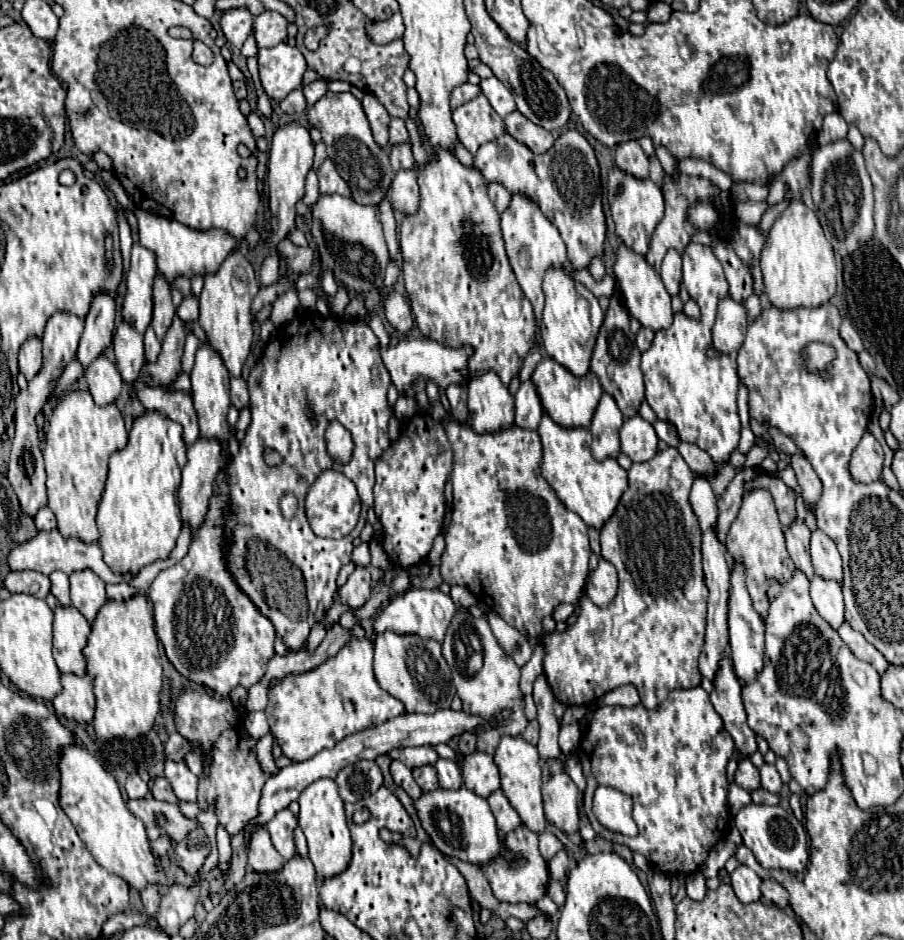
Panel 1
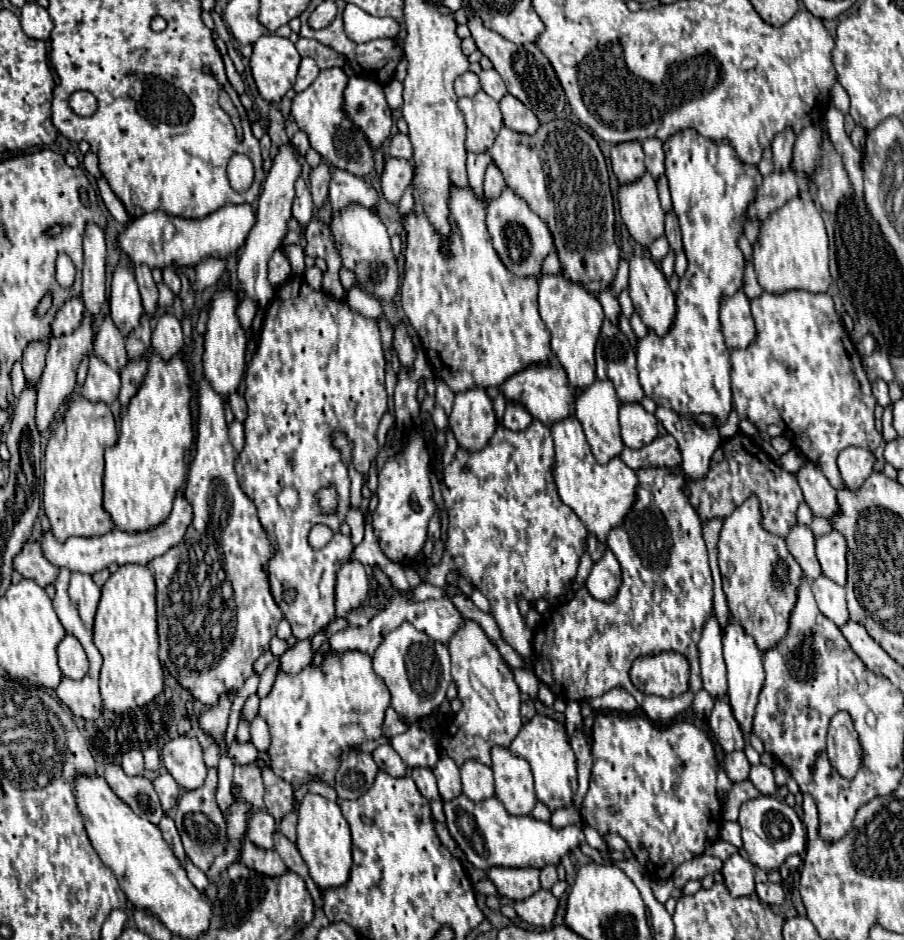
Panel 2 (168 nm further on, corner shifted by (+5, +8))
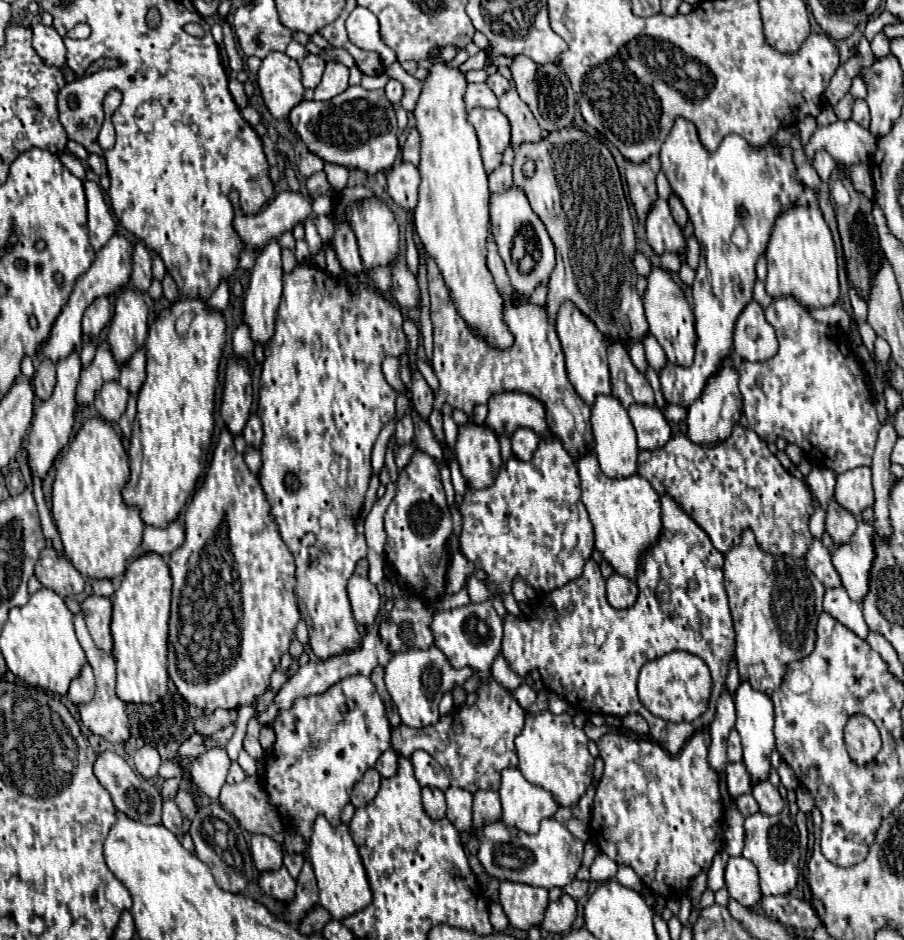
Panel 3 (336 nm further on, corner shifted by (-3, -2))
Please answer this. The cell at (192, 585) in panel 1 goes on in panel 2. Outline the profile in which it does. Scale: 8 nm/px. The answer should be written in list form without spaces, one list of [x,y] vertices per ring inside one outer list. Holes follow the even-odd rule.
[[[206,379],[200,381],[200,387],[198,387],[198,397],[196,397],[196,405],[198,405],[198,435],[196,435],[196,457],[190,465],[190,473],[188,473],[188,483],[186,483],[186,491],[184,491],[184,497],[188,499],[188,503],[192,505],[192,513],[194,513],[194,519],[184,535],[184,541],[180,541],[176,547],[172,547],[168,553],[156,557],[150,567],[154,571],[154,577],[156,577],[156,587],[158,587],[158,595],[156,595],[156,601],[158,601],[158,635],[160,635],[160,663],[170,671],[170,675],[196,699],[200,701],[202,705],[206,707],[214,707],[218,705],[218,699],[224,695],[224,693],[238,693],[238,689],[244,685],[244,681],[252,675],[254,671],[254,661],[270,649],[270,639],[276,635],[276,625],[280,623],[280,619],[284,617],[282,609],[276,605],[272,593],[270,593],[270,583],[268,583],[268,573],[266,573],[266,563],[274,557],[274,549],[270,545],[270,539],[266,535],[266,531],[262,529],[260,525],[260,519],[256,515],[256,507],[254,503],[250,501],[250,497],[242,491],[240,487],[240,481],[236,477],[236,471],[234,471],[234,461],[236,461],[236,451],[228,439],[228,425],[226,425],[226,419],[224,419],[224,399],[208,385]]]

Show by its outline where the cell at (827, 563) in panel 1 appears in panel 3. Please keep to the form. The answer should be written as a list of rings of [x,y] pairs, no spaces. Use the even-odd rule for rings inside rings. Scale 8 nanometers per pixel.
[[[858,523],[852,539],[832,551],[832,563],[842,579],[842,587],[854,601],[862,601],[868,593],[868,575],[874,559],[872,533],[872,525]]]

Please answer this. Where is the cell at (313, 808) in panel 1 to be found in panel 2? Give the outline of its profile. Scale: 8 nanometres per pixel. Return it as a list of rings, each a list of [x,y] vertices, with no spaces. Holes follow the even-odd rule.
[[[306,793],[298,807],[298,851],[302,859],[308,865],[310,879],[318,885],[320,891],[342,887],[350,879],[350,867],[352,867],[352,841],[350,841],[350,829],[348,823],[338,807],[338,803],[328,801],[322,795]]]

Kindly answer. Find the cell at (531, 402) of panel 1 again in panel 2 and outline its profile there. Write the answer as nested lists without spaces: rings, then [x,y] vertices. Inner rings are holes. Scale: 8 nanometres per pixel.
[[[514,403],[506,405],[506,413],[504,413],[504,427],[506,429],[524,431],[530,423],[532,423],[532,415],[522,405],[514,405]]]

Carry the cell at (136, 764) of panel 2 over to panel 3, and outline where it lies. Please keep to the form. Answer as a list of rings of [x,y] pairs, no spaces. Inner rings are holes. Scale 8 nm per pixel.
[[[146,745],[134,753],[134,767],[144,779],[152,779],[158,773],[160,767],[160,755],[154,747]]]

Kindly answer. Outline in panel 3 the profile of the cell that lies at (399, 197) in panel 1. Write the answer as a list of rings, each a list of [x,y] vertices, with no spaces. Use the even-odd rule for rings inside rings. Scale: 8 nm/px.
[[[398,161],[388,171],[388,193],[398,207],[404,211],[412,211],[416,207],[420,175],[412,163]]]

